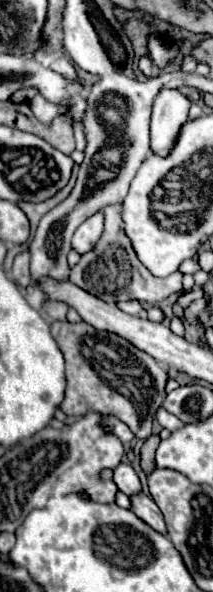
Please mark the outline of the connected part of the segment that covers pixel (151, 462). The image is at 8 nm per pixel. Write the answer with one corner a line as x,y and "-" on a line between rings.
151,434
151,436
143,442
143,446
141,446
139,458
141,458
141,468
143,468
145,474
149,474
149,472
155,468
155,448
157,448
157,444
159,444
159,436

